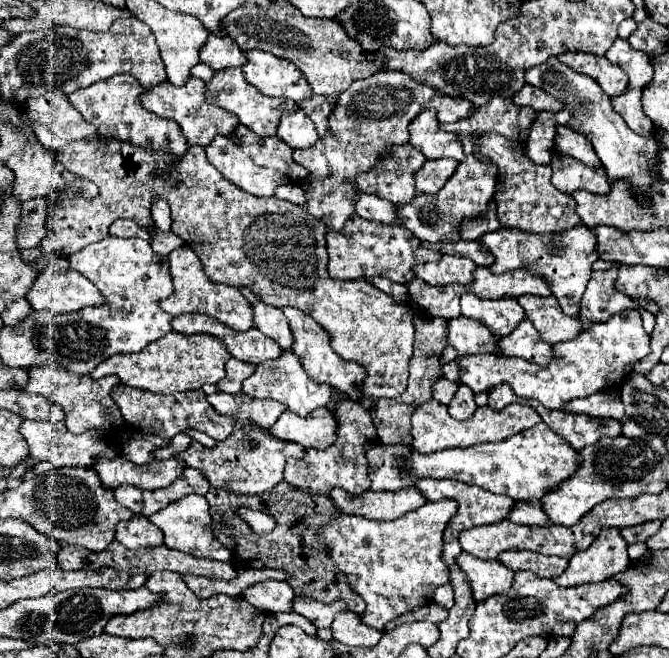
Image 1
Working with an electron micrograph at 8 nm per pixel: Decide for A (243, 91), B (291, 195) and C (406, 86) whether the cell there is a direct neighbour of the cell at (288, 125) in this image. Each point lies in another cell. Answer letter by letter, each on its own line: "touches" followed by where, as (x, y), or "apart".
A: touches (280, 118)
B: apart
C: touches (308, 146)

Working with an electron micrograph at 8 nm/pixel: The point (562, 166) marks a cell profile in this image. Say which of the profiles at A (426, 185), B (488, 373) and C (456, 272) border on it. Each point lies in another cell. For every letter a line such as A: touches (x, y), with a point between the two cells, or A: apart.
A: apart
B: apart
C: apart

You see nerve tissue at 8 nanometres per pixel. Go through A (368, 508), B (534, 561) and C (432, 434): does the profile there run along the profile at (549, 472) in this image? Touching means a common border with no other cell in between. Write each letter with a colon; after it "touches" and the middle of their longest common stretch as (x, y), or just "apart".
A: touches (392, 491)
B: apart
C: touches (450, 448)

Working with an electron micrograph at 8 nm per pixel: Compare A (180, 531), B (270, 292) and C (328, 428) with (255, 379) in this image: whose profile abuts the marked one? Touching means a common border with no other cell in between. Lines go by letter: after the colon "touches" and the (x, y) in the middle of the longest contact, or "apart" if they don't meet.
A: apart
B: apart
C: touches (307, 415)

